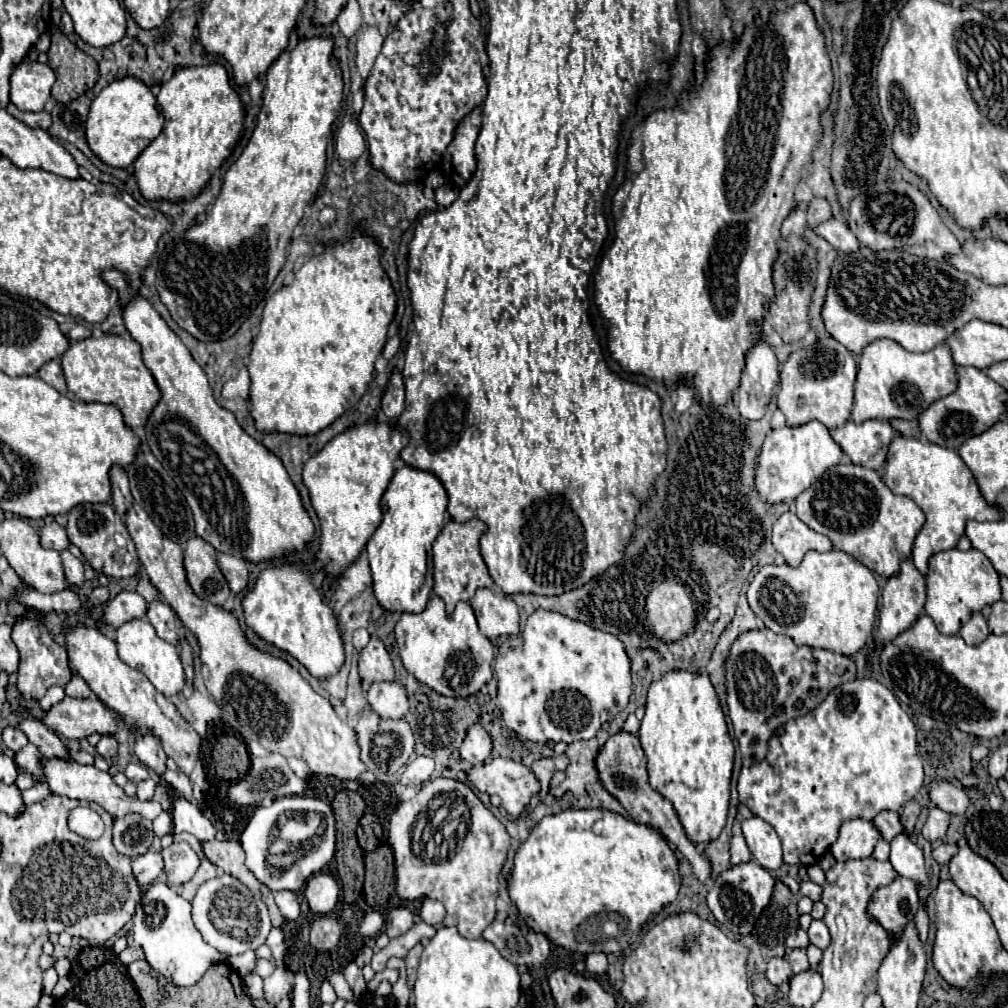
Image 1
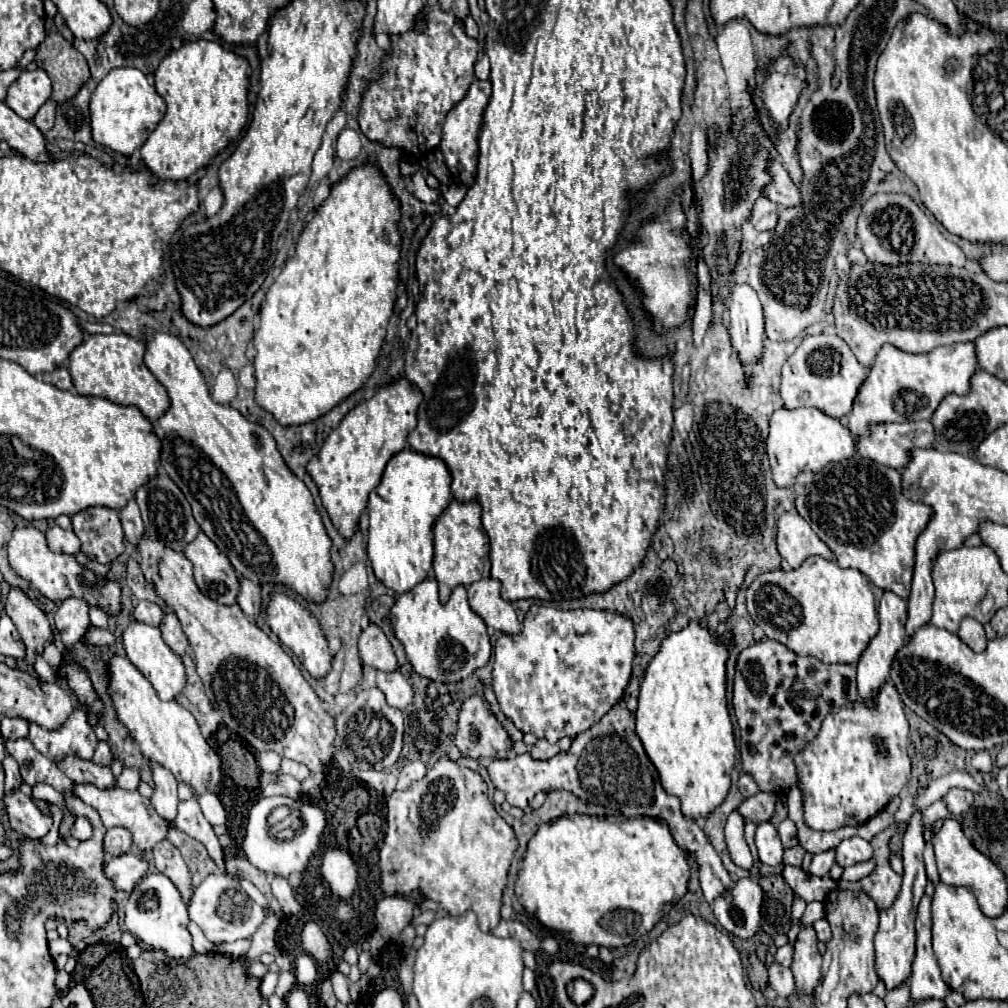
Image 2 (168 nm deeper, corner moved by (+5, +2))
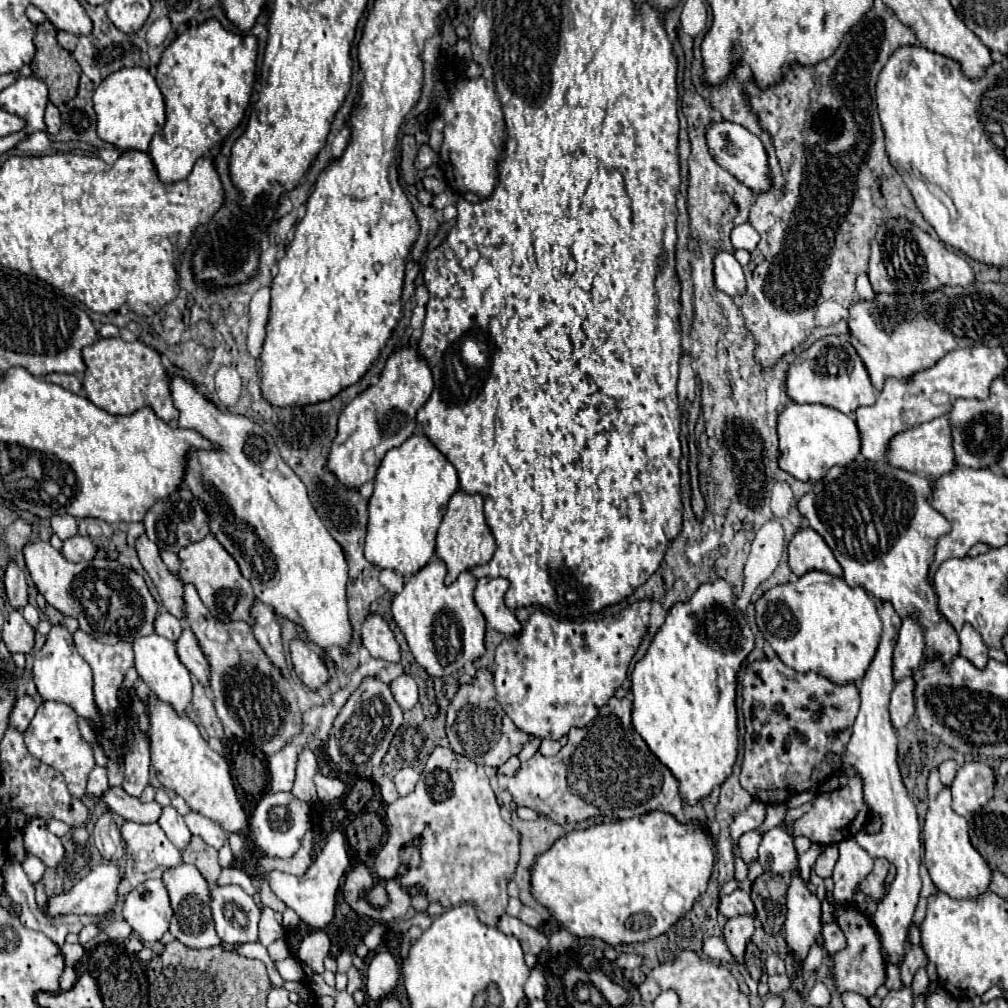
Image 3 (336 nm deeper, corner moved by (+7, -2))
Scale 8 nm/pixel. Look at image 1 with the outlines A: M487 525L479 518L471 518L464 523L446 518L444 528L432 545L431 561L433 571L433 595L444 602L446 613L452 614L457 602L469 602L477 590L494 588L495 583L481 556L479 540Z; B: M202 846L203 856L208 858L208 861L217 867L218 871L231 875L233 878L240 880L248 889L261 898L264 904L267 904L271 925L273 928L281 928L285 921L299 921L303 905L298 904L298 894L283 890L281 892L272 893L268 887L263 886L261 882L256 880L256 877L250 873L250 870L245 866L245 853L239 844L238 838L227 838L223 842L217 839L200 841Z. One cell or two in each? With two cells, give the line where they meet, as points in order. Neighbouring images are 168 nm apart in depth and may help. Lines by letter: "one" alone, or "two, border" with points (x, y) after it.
A: one
B: two, border (273, 893), (274, 902), (285, 920)

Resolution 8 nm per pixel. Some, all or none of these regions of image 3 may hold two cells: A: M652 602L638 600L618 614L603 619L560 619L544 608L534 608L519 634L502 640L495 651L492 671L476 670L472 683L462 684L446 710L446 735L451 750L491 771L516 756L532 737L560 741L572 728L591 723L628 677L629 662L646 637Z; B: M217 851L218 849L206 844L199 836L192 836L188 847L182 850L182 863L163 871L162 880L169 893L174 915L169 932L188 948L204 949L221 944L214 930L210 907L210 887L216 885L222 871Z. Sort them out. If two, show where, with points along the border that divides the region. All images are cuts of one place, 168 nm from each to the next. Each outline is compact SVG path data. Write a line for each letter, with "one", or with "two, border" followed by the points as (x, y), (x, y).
A: two, border (492, 671), (495, 698), (500, 708), (520, 729), (532, 736)
B: two, border (182, 863), (190, 863), (201, 874), (209, 887)

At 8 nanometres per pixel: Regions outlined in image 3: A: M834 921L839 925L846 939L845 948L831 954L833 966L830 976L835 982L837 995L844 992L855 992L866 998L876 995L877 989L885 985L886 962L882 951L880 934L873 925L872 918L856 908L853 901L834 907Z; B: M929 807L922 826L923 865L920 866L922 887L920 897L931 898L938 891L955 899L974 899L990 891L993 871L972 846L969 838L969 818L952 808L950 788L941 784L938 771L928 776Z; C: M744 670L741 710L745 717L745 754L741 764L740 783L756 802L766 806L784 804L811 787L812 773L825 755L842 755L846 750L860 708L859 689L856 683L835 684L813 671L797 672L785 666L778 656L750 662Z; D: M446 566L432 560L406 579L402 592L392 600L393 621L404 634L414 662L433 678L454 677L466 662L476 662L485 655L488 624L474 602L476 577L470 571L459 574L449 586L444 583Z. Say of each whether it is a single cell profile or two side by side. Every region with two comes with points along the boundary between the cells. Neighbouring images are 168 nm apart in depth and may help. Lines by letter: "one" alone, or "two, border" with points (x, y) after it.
A: one
B: two, border (924, 864), (930, 878), (937, 891)
C: one
D: one

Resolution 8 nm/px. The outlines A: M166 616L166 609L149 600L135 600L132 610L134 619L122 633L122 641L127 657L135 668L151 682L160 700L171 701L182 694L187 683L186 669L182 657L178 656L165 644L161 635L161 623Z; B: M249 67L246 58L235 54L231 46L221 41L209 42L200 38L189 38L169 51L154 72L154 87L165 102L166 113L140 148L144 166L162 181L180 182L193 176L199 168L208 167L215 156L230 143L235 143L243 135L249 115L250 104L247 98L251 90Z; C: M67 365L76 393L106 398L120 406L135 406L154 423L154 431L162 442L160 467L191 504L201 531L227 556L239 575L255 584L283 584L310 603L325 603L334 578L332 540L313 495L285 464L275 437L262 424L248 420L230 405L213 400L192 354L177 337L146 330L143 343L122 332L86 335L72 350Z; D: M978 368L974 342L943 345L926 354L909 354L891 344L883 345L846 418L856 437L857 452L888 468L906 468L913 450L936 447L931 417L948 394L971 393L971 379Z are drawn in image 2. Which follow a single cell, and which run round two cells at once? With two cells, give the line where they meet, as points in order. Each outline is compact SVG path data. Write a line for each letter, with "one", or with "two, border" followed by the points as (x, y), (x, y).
A: two, border (134, 621), (143, 621), (159, 627)
B: one
C: two, border (146, 343), (143, 354), (144, 364), (165, 388), (170, 401), (167, 409), (153, 422)
D: two, border (930, 419), (879, 423), (872, 426), (867, 435), (856, 437)

